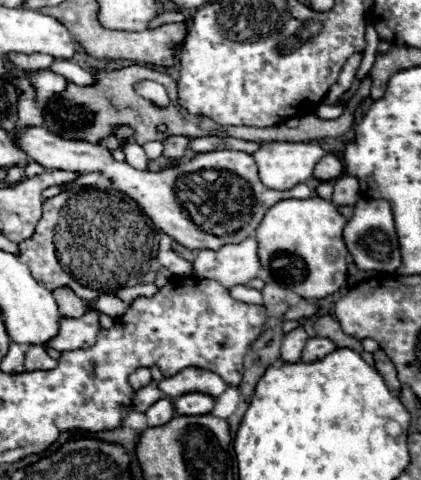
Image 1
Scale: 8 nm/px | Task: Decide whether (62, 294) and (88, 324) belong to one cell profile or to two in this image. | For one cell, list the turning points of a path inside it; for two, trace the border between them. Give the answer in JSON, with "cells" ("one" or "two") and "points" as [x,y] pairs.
{"cells":"two","points":[[61,317],[80,318],[80,316],[84,316],[84,314],[86,314],[86,312],[88,312],[88,310],[90,309]]}

